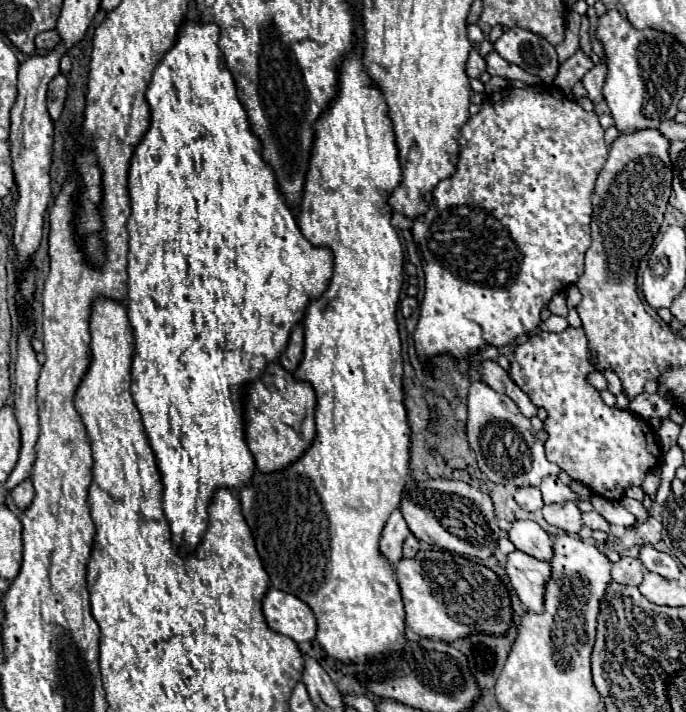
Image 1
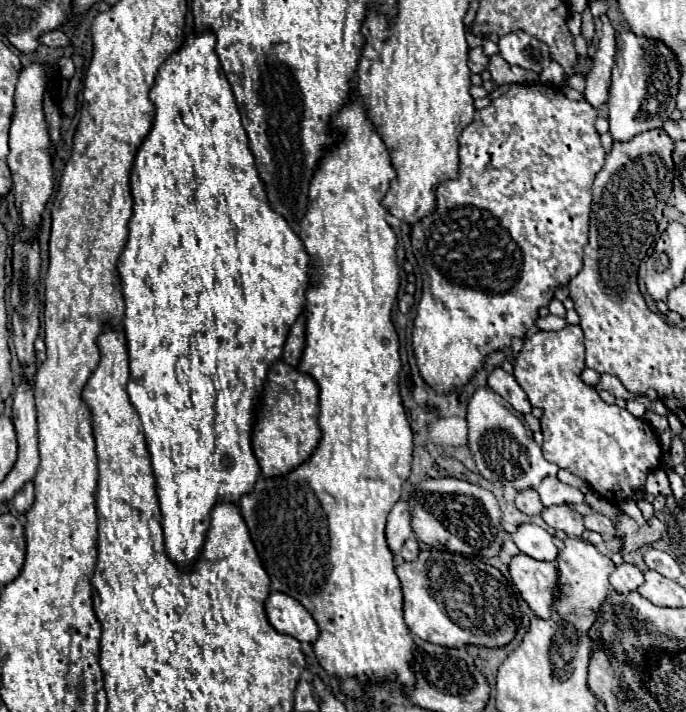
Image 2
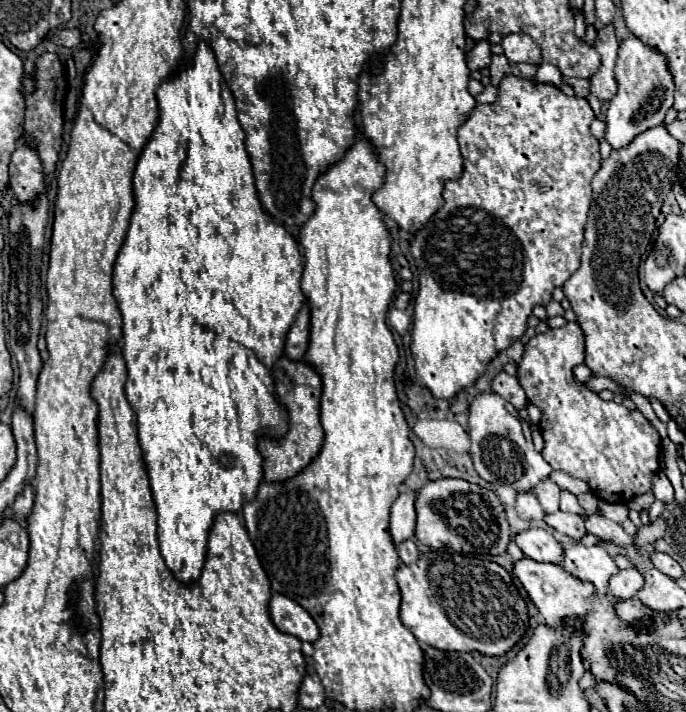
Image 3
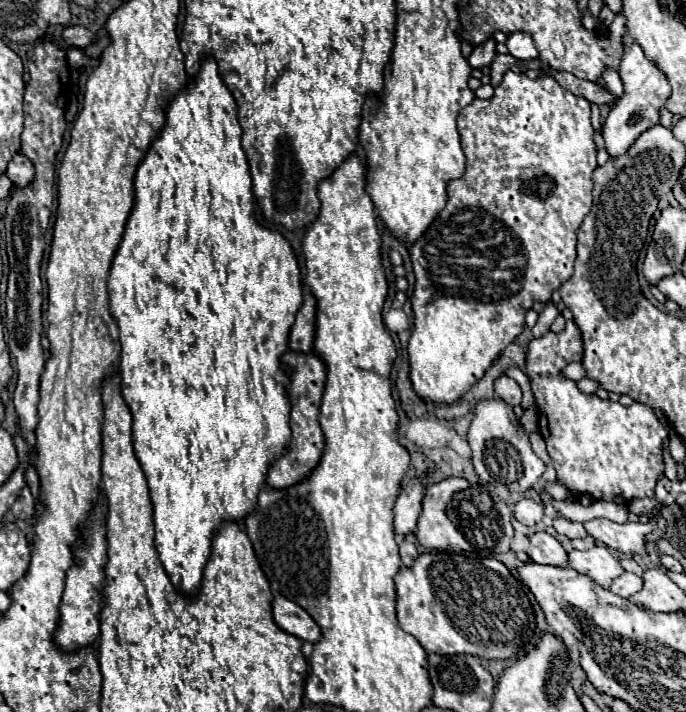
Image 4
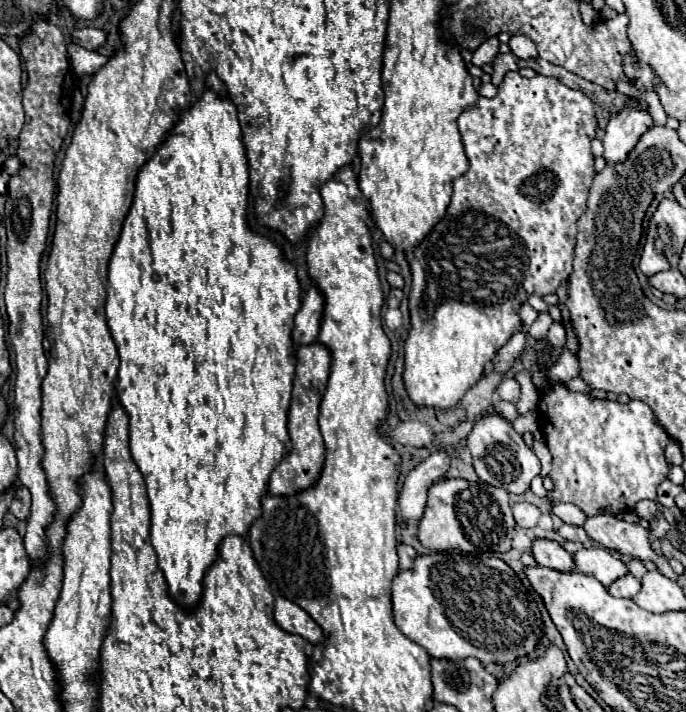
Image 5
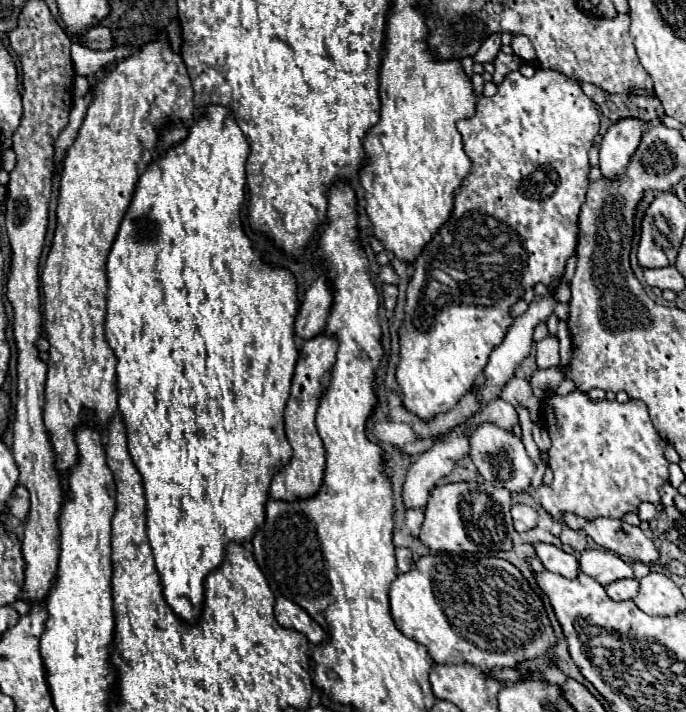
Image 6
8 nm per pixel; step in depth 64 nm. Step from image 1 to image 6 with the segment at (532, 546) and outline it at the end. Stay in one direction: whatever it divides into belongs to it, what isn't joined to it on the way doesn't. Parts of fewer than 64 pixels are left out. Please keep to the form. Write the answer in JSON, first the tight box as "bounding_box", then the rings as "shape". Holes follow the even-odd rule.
{"bounding_box":[534,542,580,578],"shape":[[[544,542],[534,544],[534,550],[536,550],[536,556],[544,564],[546,570],[556,572],[556,574],[566,576],[566,578],[578,576],[578,572],[580,572],[578,558],[574,554],[566,554],[562,548],[556,548],[554,544],[544,544]]]}

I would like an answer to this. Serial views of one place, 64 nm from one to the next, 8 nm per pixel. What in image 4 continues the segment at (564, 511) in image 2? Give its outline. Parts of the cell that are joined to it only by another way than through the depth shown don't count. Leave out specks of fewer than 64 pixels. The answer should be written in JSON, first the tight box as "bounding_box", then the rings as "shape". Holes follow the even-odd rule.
{"bounding_box":[552,514,588,538],"shape":[[[560,514],[552,520],[552,526],[554,526],[554,530],[556,530],[558,534],[564,534],[564,536],[568,536],[568,538],[586,538],[586,536],[588,536],[582,522],[568,520],[568,518],[560,516]]]}

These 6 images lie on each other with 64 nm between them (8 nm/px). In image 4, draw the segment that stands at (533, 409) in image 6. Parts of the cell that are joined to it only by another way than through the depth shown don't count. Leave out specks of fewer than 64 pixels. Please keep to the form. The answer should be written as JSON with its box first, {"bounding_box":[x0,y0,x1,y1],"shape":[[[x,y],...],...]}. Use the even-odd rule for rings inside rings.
{"bounding_box":[494,374,522,406],"shape":[[[502,374],[500,378],[496,378],[494,390],[496,390],[496,394],[498,394],[504,402],[508,402],[510,406],[520,406],[520,400],[522,400],[522,388],[520,388],[518,382],[512,380],[510,376]]]}

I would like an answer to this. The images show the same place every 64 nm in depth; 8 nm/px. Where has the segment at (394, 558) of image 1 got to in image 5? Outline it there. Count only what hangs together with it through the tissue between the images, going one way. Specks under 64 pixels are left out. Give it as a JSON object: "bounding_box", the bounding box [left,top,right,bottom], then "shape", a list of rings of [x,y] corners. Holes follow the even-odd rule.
{"bounding_box":[398,450,450,528],"shape":[[[438,450],[430,454],[420,466],[416,466],[404,480],[398,496],[398,526],[406,528],[416,522],[426,506],[426,492],[430,484],[444,476],[450,464],[450,454]]]}

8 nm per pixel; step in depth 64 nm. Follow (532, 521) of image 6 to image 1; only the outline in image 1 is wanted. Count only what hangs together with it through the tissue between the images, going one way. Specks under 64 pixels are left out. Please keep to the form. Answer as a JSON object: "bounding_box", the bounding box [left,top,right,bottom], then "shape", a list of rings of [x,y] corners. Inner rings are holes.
{"bounding_box":[514,486,544,512],"shape":[[[524,486],[524,488],[516,488],[514,492],[514,500],[528,512],[538,512],[544,502],[542,502],[542,492],[538,486]]]}

